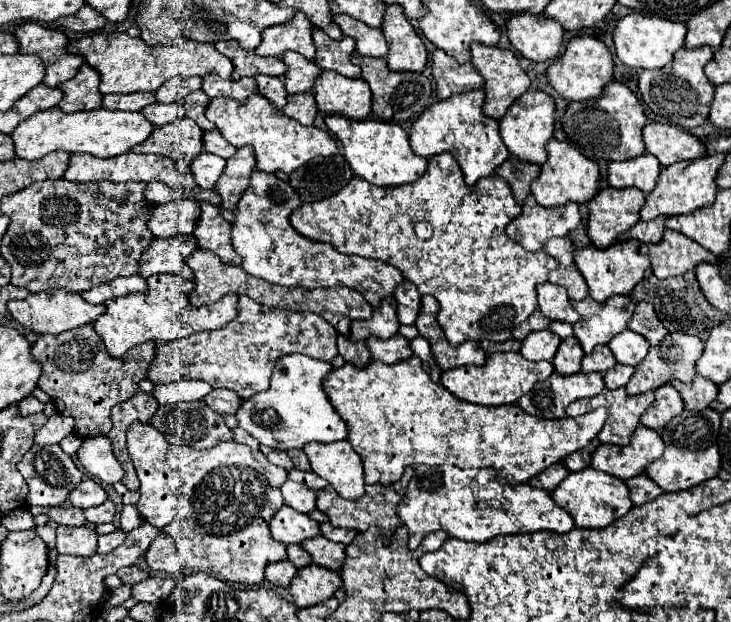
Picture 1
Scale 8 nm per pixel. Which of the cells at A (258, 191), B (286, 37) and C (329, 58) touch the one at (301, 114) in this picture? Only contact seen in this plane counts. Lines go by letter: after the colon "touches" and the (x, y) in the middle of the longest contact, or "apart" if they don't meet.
A: apart
B: apart
C: apart

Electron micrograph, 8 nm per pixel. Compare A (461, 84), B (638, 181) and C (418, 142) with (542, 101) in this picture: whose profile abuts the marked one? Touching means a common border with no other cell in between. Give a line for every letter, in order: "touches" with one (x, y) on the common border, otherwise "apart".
A: apart
B: apart
C: touches (502, 139)

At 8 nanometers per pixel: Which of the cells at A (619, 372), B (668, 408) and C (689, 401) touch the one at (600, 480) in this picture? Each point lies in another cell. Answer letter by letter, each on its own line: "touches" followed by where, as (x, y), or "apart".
A: apart
B: apart
C: apart

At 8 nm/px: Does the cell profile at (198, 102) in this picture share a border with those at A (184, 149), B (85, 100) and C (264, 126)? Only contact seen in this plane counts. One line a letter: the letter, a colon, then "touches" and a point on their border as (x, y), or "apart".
A: touches (194, 121)
B: apart
C: touches (207, 117)

